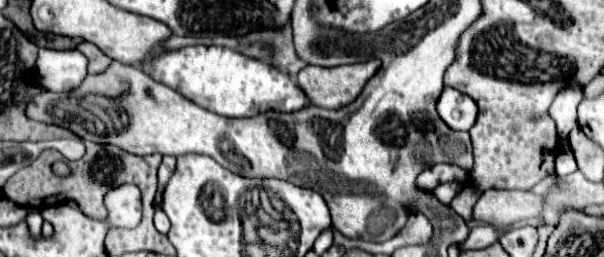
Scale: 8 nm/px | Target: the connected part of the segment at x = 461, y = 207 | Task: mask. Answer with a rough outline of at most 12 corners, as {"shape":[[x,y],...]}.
{"shape":[[464,186],[450,206],[470,222],[478,192]]}

